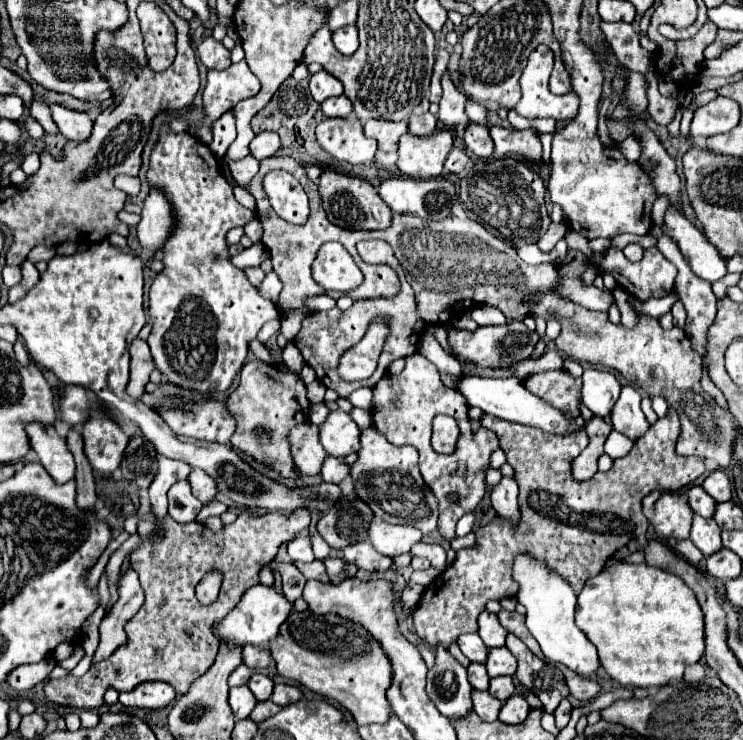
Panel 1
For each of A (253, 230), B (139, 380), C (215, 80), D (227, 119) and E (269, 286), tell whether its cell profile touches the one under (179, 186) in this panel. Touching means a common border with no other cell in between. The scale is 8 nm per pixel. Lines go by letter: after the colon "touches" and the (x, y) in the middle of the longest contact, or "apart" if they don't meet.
A: touches (249, 221)
B: touches (151, 354)
C: touches (196, 138)
D: touches (212, 152)
E: touches (264, 297)

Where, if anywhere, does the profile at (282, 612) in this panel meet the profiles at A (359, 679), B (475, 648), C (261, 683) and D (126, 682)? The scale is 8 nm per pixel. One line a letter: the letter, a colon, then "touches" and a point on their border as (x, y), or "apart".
A: touches (279, 628)
B: apart
C: apart
D: touches (227, 613)

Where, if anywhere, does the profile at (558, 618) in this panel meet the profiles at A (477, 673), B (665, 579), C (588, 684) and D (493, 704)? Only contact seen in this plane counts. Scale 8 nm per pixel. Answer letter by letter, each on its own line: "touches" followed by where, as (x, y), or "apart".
A: apart
B: touches (588, 639)
C: touches (580, 675)
D: apart

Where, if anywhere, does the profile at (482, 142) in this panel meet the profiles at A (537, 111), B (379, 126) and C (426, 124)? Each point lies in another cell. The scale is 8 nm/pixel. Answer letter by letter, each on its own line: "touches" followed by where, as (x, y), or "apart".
A: apart
B: apart
C: apart

